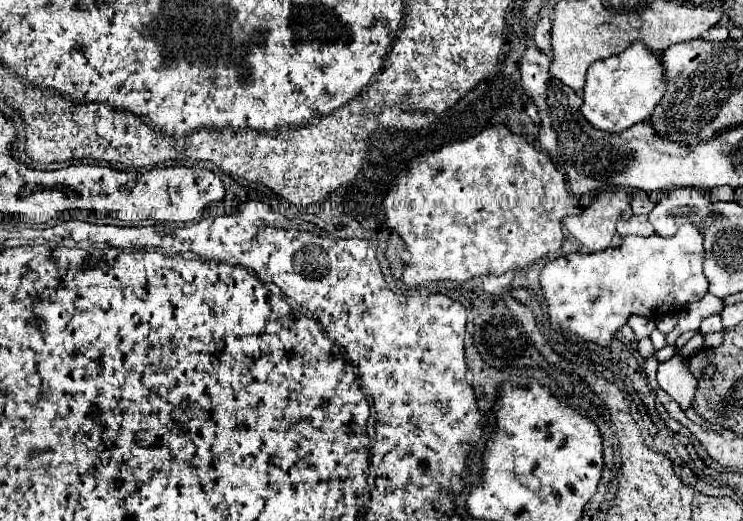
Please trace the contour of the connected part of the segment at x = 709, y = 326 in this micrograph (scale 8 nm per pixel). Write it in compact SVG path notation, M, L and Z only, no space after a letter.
M715 313L715 315L709 315L703 319L701 323L701 333L707 335L707 333L715 333L715 331L721 331L723 325L721 325L721 315Z

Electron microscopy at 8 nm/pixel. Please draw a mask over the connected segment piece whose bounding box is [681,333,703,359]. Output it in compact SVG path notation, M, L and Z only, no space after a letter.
M697 333L695 337L691 337L683 347L681 347L681 355L683 357L693 357L693 353L697 353L697 349L703 349L703 335Z

